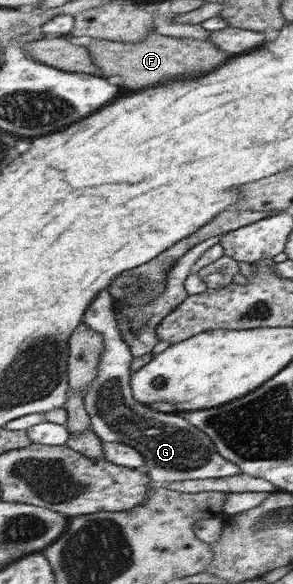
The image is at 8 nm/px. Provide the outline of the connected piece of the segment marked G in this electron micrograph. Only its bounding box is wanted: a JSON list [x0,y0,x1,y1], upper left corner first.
[83,290,241,485]

